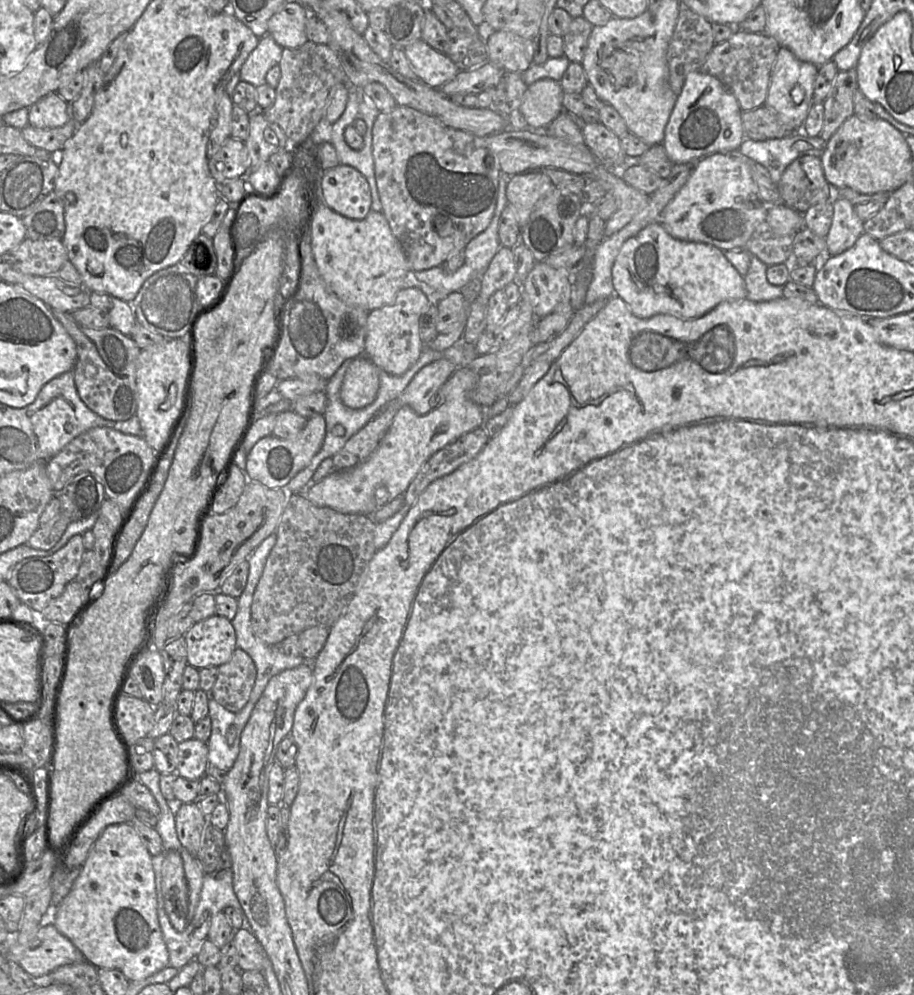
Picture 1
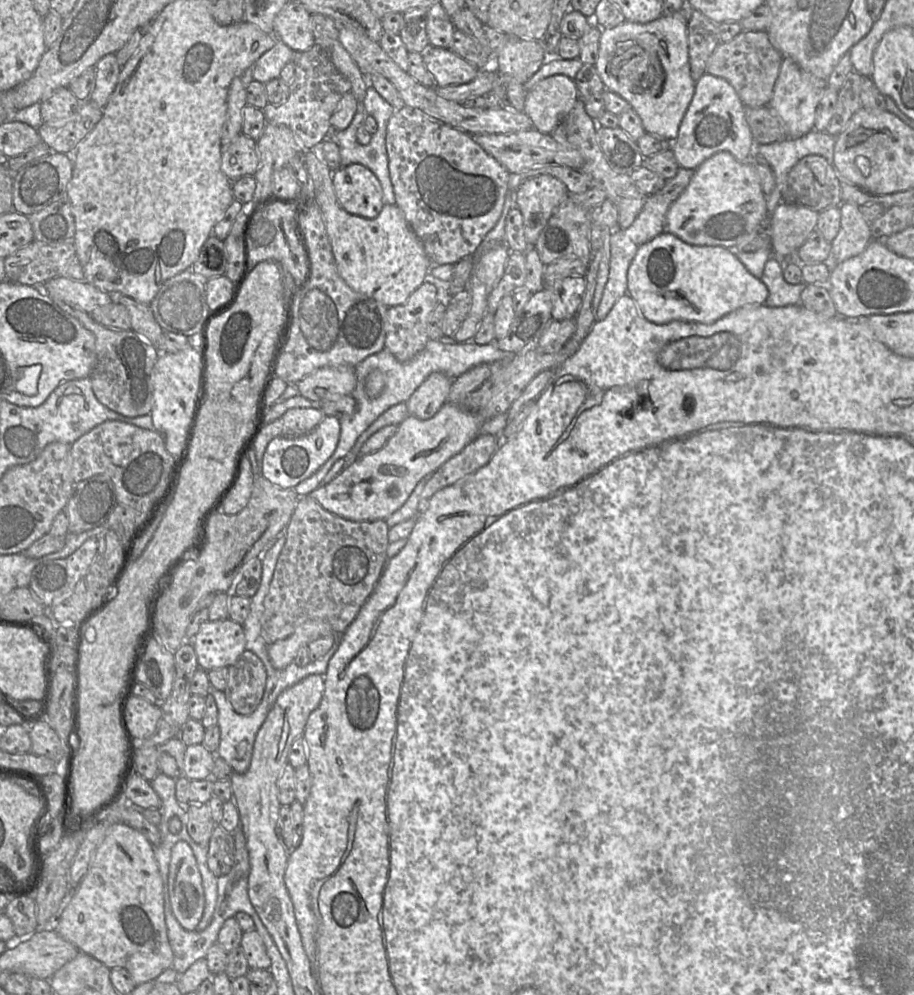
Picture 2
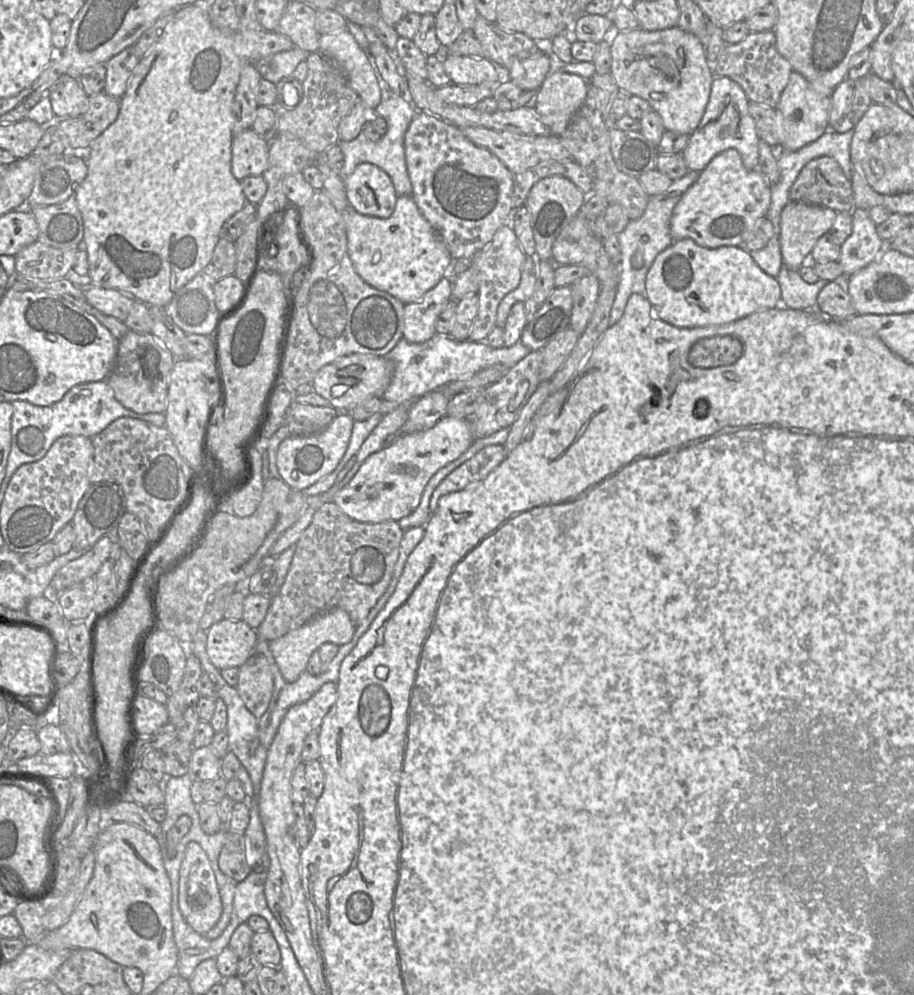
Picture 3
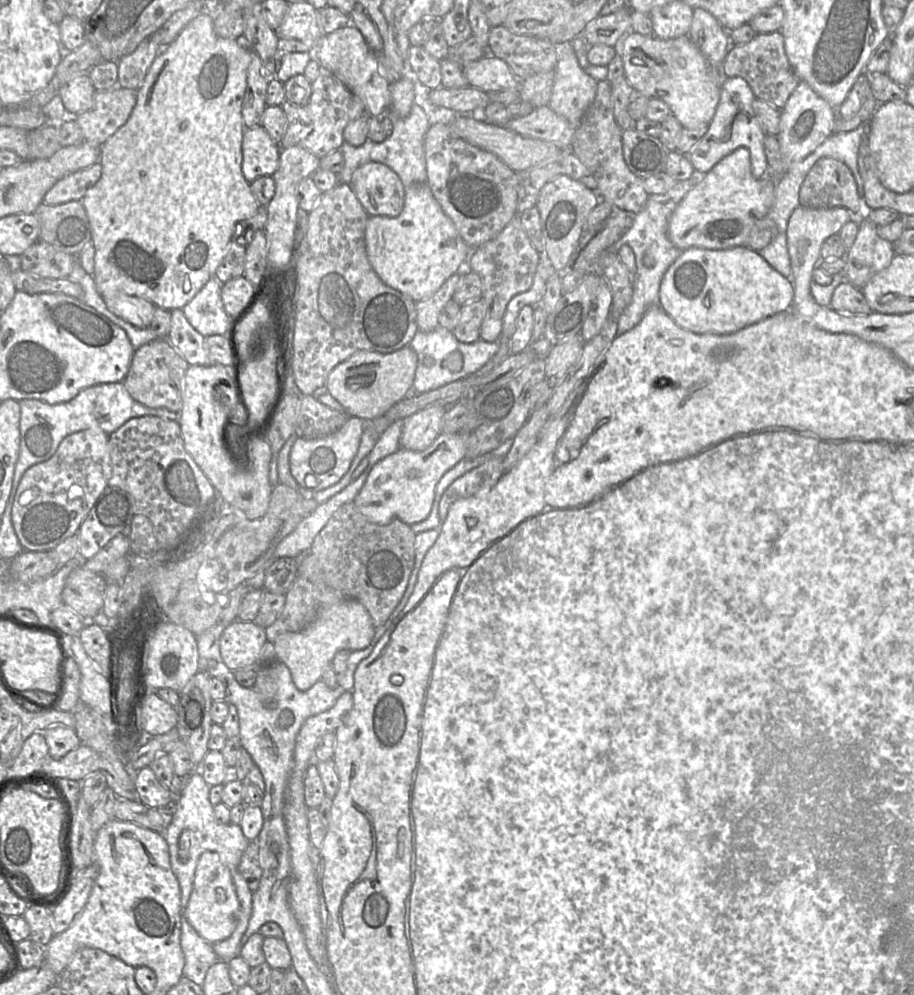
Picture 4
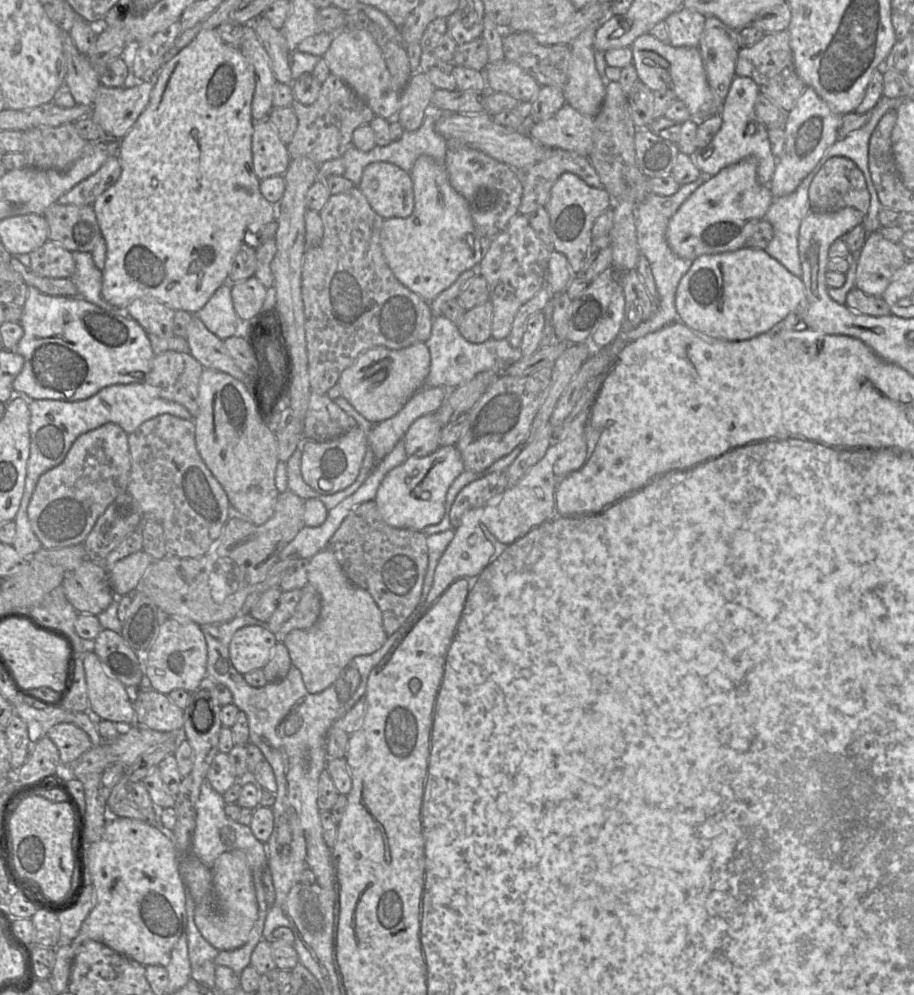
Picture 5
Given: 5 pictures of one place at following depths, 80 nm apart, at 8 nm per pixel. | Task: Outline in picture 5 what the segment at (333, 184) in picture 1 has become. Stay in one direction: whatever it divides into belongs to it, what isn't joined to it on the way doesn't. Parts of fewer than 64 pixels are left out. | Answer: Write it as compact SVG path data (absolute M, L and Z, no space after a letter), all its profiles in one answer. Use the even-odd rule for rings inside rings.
M374 162L363 171L357 188L384 219L406 218L414 210L410 173L389 162Z

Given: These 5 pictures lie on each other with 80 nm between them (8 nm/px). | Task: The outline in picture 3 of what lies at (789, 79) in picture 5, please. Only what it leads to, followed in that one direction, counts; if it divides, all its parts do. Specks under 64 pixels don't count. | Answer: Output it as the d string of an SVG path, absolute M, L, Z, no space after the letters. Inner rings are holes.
M771 31L750 32L736 44L725 44L713 68L715 76L725 76L738 83L750 103L775 108L788 84L793 68L777 50L776 36Z

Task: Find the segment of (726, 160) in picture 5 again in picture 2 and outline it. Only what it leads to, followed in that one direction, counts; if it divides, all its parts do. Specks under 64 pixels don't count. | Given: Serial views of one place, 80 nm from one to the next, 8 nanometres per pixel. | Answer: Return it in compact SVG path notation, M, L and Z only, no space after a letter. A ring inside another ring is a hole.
M703 74L695 85L693 98L679 126L677 137L671 144L680 167L696 170L712 155L727 151L742 163L751 163L755 153L755 141L745 118L743 102L726 80Z

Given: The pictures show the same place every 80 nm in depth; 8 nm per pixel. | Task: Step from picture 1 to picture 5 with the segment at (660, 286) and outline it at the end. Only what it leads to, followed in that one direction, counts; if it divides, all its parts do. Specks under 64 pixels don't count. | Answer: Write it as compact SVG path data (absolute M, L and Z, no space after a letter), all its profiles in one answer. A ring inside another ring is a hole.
M744 246L731 252L705 254L695 258L677 286L675 307L679 321L692 330L713 338L742 341L770 331L803 300L806 300L806 292L801 277L789 272L764 249Z

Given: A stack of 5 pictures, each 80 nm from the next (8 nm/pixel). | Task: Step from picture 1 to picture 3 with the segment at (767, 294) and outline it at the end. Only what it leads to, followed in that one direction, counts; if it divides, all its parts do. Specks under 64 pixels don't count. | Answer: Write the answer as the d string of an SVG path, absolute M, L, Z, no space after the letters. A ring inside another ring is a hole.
M783 264L775 277L781 288L781 306L796 310L817 309L817 297L826 280L816 283L803 281L797 270L792 270Z

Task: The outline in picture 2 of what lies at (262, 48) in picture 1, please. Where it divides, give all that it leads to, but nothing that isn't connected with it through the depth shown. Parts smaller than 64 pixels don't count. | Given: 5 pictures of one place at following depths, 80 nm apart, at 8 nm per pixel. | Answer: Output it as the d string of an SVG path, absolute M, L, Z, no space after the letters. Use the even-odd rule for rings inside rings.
M277 40L275 45L258 58L252 65L249 75L251 80L263 84L279 77L281 70L293 61L295 51L286 44Z

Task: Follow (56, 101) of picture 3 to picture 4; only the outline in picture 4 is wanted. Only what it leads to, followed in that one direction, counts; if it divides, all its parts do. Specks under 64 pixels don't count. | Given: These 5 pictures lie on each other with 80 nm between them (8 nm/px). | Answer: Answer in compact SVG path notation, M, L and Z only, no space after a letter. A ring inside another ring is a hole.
M87 74L75 77L58 91L65 109L73 115L80 115L92 107L95 89Z

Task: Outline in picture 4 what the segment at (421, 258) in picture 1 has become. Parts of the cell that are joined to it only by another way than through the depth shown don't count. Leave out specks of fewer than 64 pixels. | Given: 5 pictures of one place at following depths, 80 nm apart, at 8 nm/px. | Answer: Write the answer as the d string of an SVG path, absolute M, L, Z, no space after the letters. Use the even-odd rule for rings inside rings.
M435 123L425 134L424 156L426 183L470 249L494 239L517 216L517 172L496 155L461 139L448 125Z

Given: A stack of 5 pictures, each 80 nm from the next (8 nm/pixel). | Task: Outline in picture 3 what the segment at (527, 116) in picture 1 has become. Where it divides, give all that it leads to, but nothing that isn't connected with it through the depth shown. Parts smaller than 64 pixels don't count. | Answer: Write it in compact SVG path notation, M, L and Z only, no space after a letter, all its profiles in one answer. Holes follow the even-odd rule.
M553 70L545 78L532 105L553 135L565 130L583 104L588 88L588 80L561 70Z

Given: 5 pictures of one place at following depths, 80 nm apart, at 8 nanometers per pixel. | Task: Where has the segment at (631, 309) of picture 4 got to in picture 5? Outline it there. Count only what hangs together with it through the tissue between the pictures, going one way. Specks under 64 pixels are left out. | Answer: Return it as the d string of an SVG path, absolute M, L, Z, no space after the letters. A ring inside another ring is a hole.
M701 173L697 180L680 186L679 190L671 196L648 193L644 201L636 208L635 219L638 245L641 255L645 256L650 263L658 292L658 304L655 312L648 320L642 322L628 332L621 331L620 336L626 335L628 342L660 330L675 321L679 321L675 307L676 289L681 278L690 268L692 260L682 259L672 252L666 241L666 228L669 219L675 214L684 201L711 177L711 175Z

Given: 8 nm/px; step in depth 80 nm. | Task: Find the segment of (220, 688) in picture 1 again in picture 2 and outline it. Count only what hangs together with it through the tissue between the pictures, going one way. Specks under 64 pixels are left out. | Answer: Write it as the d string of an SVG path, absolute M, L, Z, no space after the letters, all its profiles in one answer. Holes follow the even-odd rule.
M245 650L228 669L229 679L224 690L227 699L237 713L252 714L265 691L267 672L263 662L255 653Z

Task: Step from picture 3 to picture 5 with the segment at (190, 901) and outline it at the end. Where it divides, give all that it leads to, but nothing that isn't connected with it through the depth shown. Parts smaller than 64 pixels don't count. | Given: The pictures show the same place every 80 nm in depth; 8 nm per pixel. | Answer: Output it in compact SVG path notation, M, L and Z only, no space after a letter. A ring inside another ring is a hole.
M239 850L225 852L211 864L215 909L208 906L196 906L195 924L203 936L219 951L231 951L243 946L258 919L259 906L253 884L252 868L246 854Z

